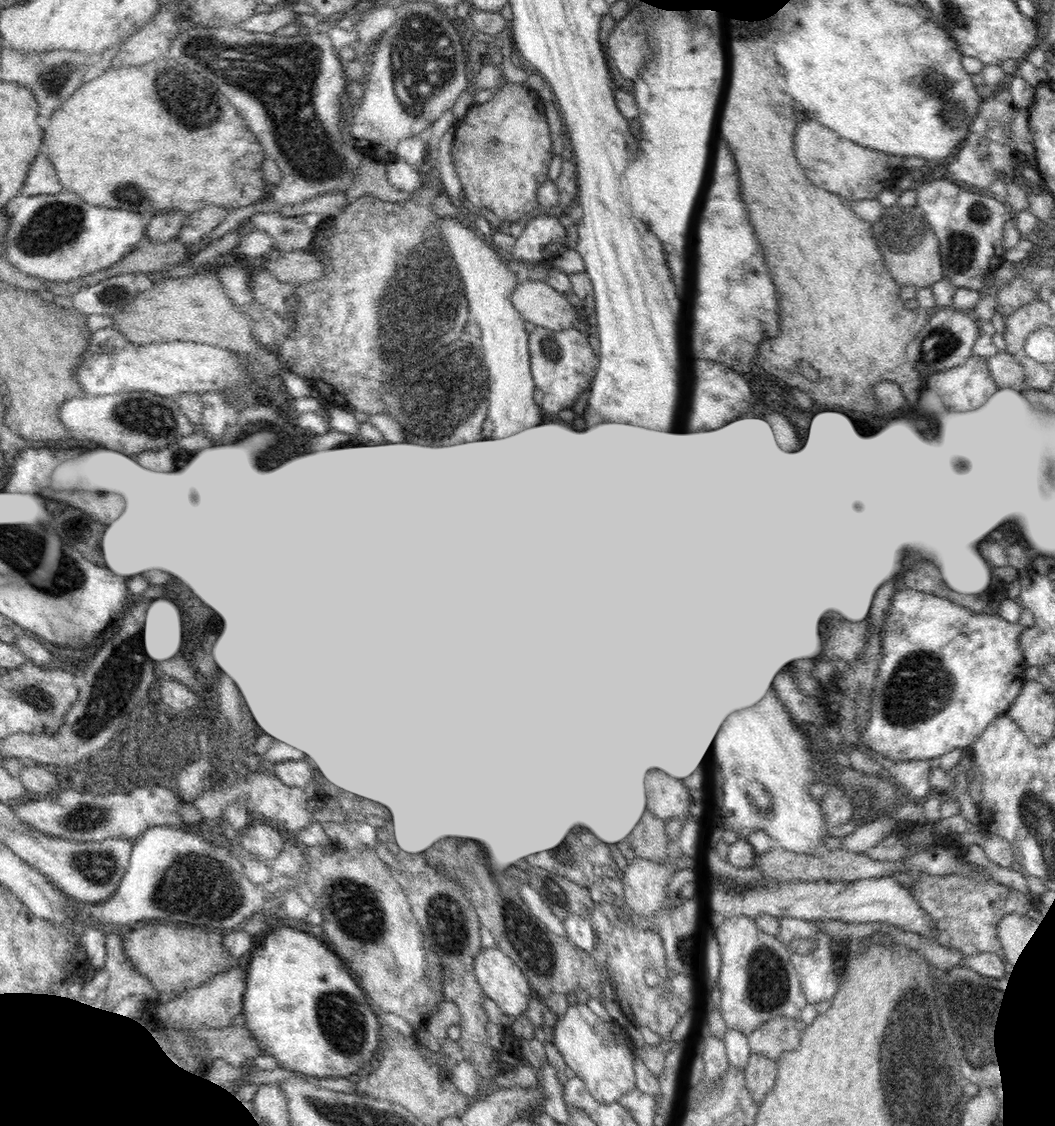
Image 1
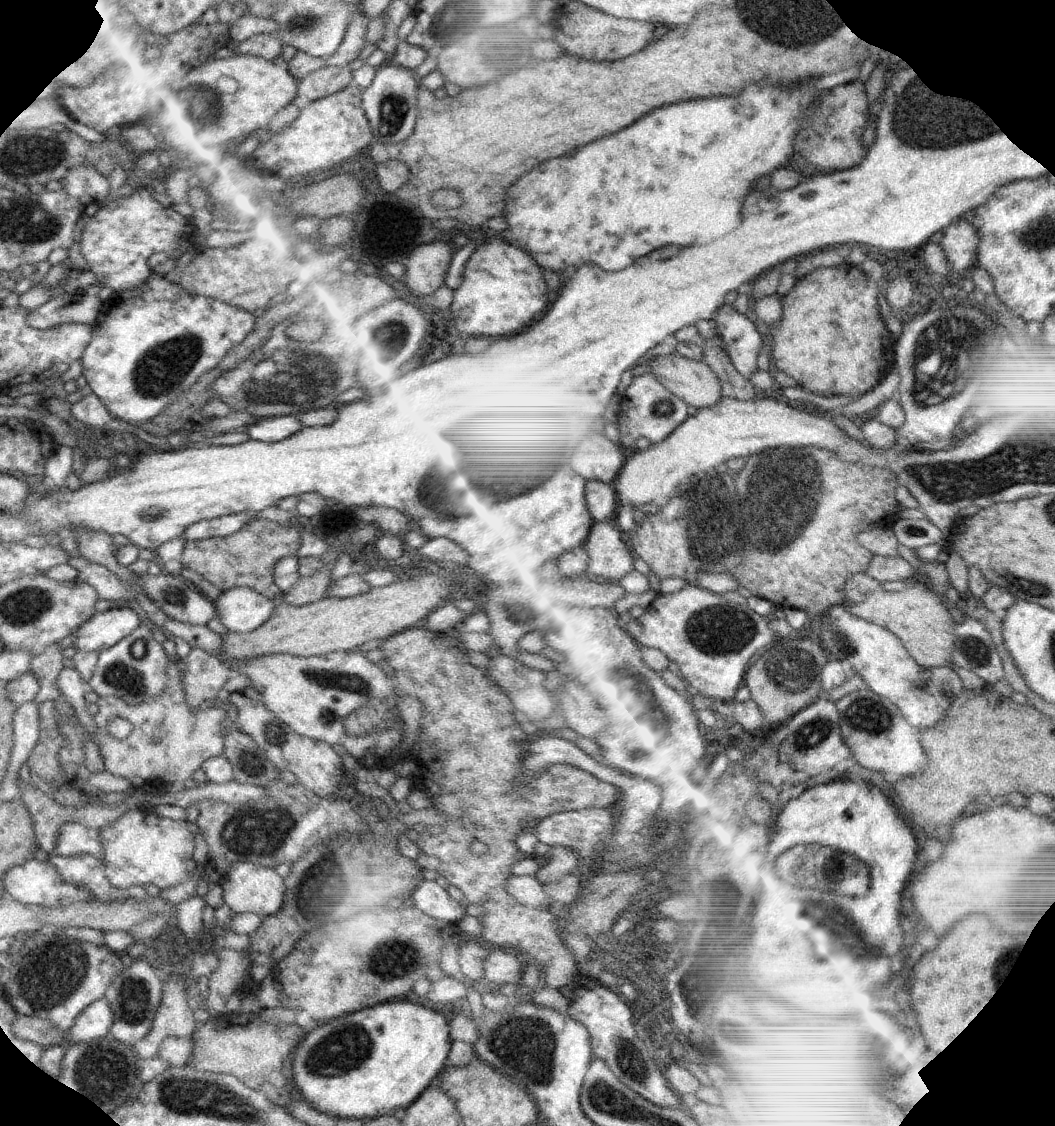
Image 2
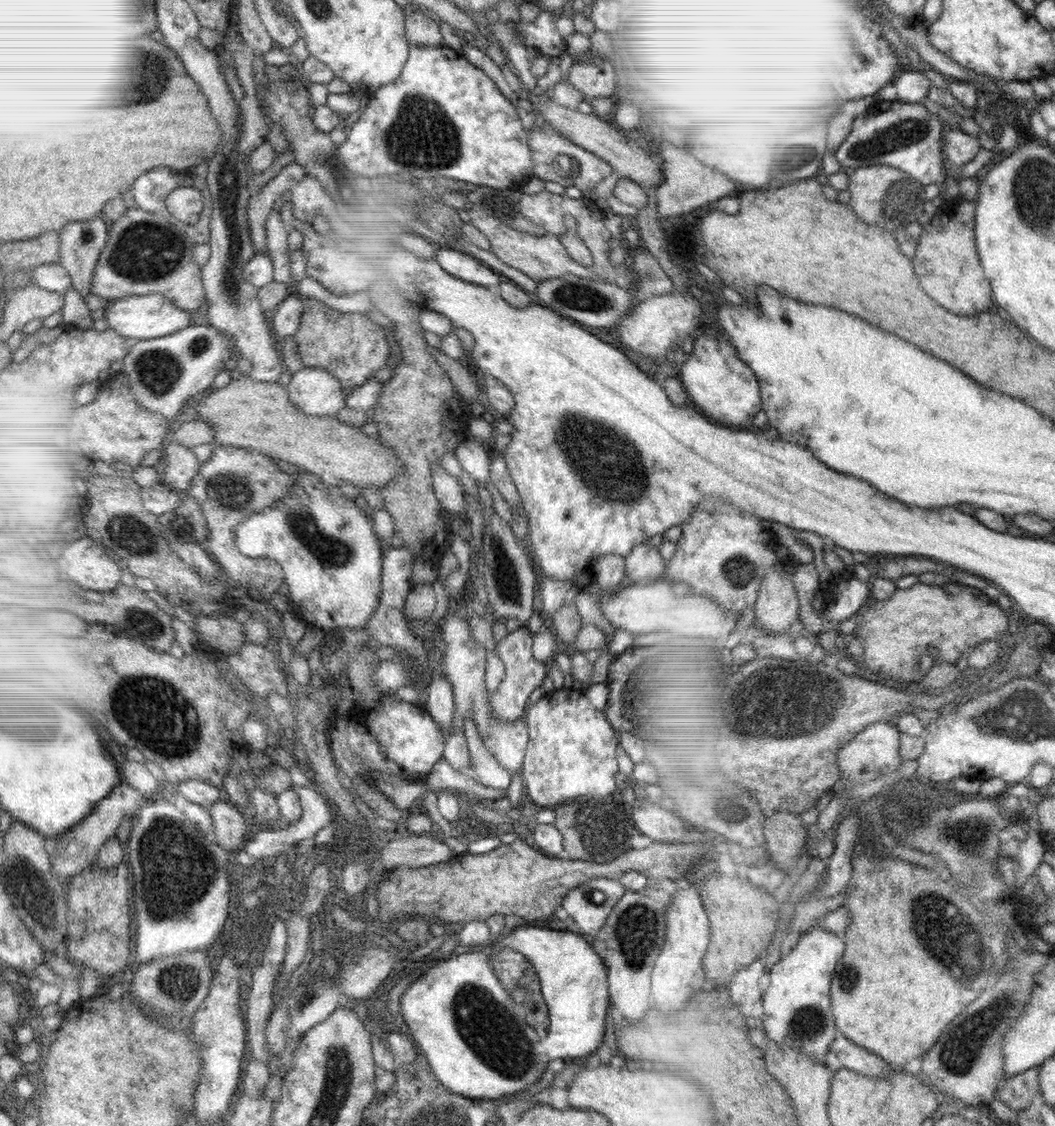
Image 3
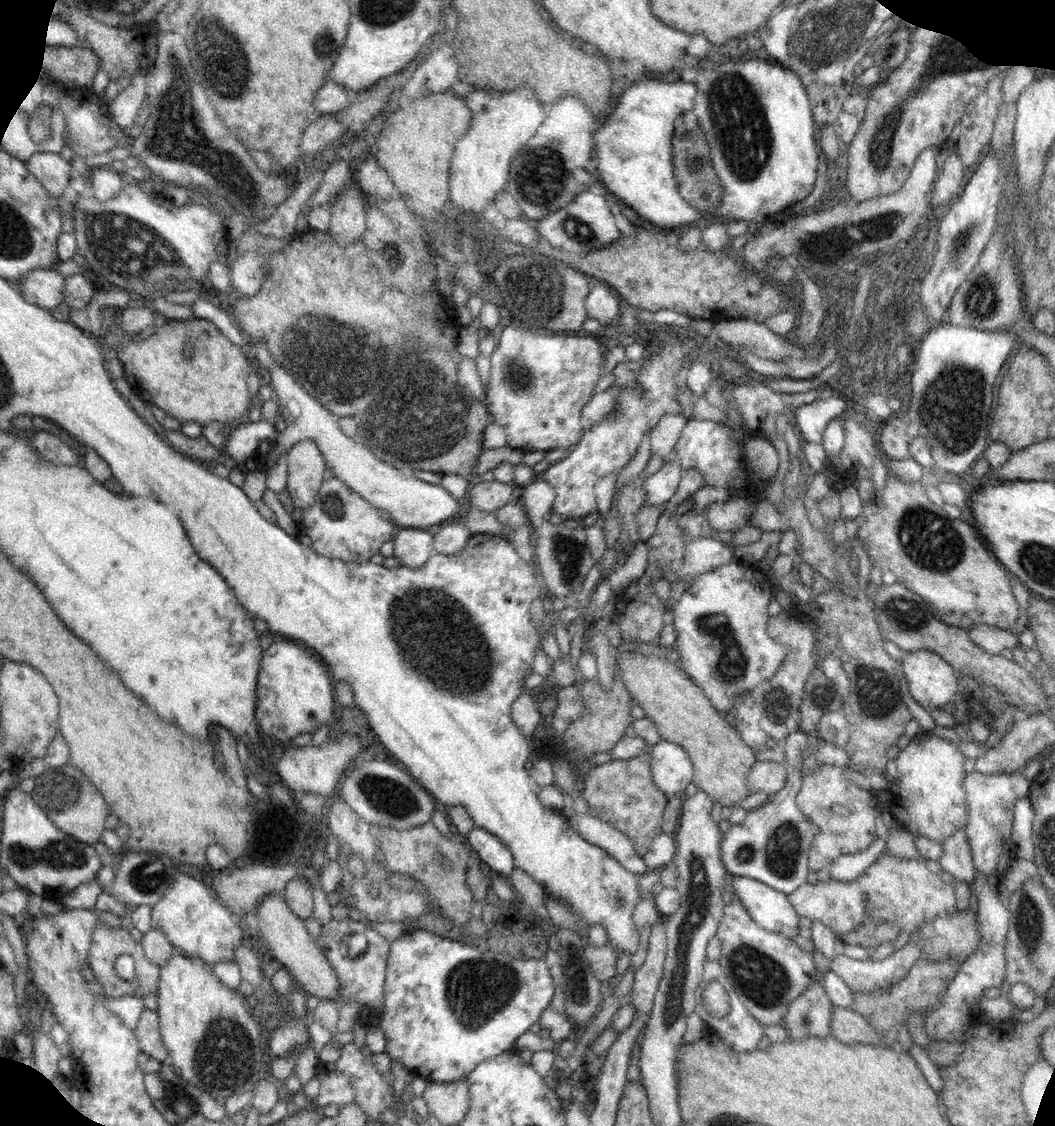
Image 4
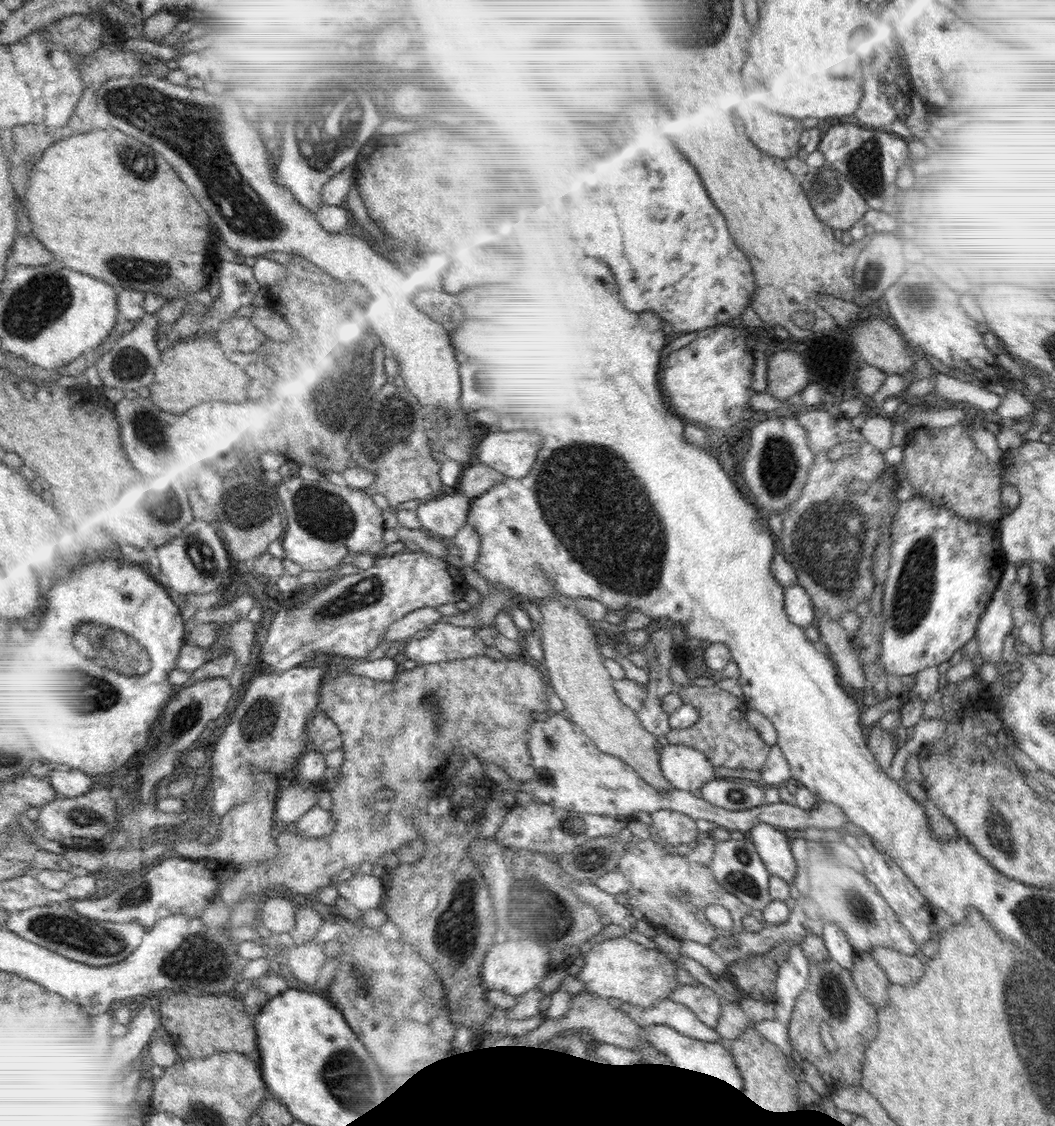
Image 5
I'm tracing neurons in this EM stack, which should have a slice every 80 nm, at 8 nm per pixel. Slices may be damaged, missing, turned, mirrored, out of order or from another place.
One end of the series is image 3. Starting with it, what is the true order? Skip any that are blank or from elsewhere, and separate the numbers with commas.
3, 4, 1, 2, 5

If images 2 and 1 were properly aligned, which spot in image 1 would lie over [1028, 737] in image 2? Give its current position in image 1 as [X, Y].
[17, 319]

